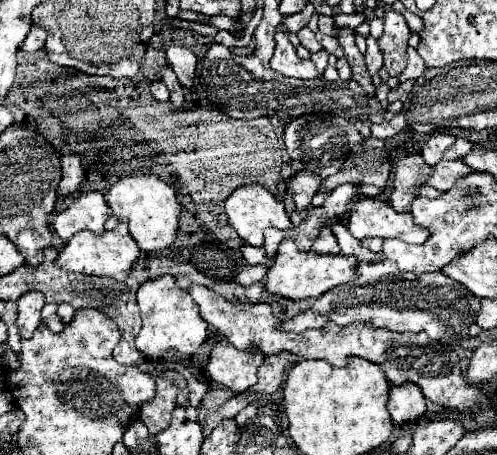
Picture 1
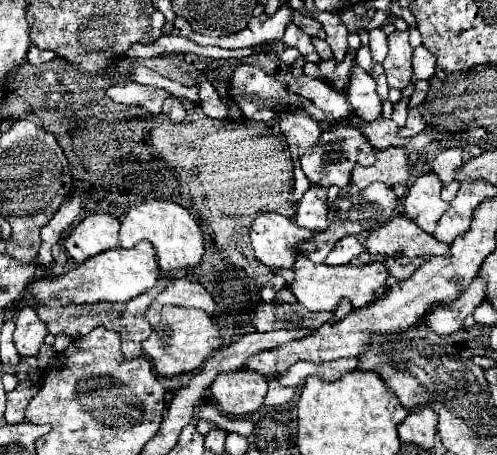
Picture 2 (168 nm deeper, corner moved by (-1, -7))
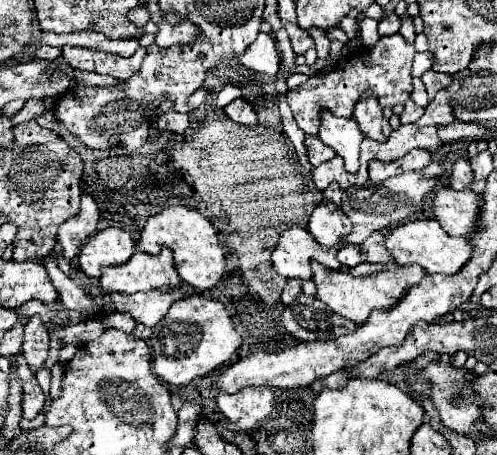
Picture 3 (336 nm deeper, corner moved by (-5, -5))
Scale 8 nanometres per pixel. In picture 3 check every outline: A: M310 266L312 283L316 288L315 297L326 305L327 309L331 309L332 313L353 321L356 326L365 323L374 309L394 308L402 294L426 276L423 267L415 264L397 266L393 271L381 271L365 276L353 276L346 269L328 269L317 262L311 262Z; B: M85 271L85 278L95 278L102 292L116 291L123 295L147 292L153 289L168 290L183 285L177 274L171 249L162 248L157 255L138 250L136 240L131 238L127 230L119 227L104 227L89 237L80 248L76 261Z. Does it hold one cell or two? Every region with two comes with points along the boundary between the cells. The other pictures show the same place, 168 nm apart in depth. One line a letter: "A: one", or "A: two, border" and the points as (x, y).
A: one
B: two, border (137, 249), (124, 263), (107, 265), (100, 272), (97, 279)

